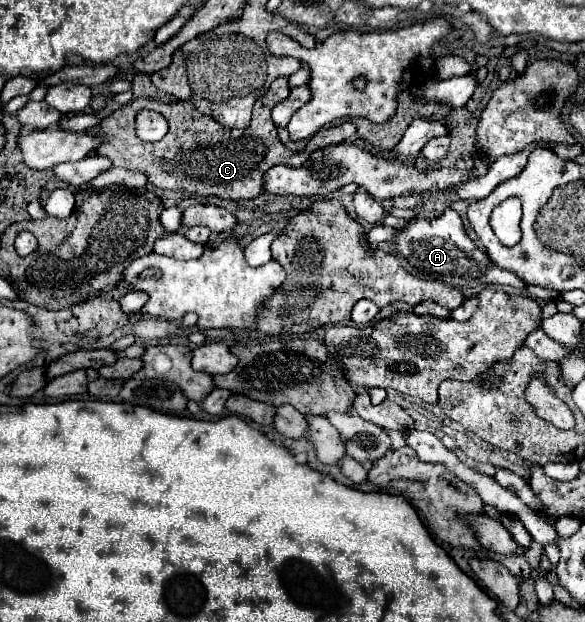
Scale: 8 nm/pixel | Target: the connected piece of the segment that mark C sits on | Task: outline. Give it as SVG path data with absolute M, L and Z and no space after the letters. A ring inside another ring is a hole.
M275 79L275 83L271 83L271 89L255 101L251 125L247 129L223 129L209 115L201 115L189 101L157 103L149 97L139 97L99 121L95 127L87 129L87 133L105 137L105 141L101 141L101 145L95 149L97 155L111 159L115 167L143 171L147 175L147 181L159 189L195 193L201 197L215 195L221 199L253 199L263 191L263 173L267 169L275 165L287 165L293 169L301 167L313 151L327 145L339 145L355 135L353 123L343 123L333 129L321 129L317 137L311 137L305 151L293 153L279 141L277 127L271 121L271 107L287 99L287 95L287 79ZM145 107L161 111L169 123L167 135L157 143L147 143L135 133L135 115Z

